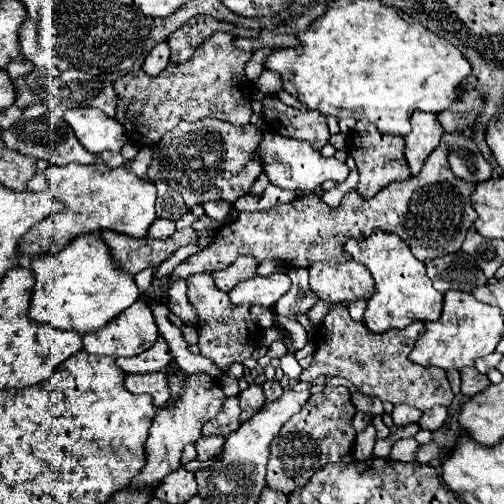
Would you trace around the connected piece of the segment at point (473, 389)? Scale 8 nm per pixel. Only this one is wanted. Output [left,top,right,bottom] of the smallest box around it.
[460,367,490,397]

